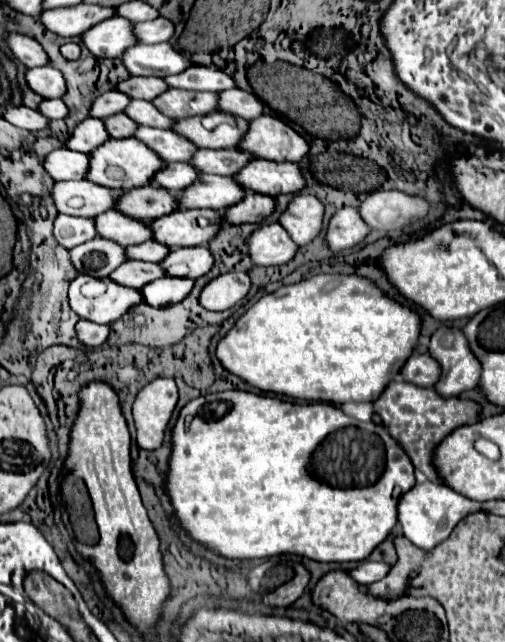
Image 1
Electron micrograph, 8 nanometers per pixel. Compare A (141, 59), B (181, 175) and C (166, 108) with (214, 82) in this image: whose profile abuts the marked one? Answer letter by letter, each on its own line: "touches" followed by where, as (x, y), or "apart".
A: touches (177, 73)
B: apart
C: touches (193, 90)

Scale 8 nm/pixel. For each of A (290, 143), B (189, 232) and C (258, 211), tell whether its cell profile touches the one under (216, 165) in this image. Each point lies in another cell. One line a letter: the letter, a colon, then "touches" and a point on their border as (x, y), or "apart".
A: touches (245, 152)
B: apart
C: apart

